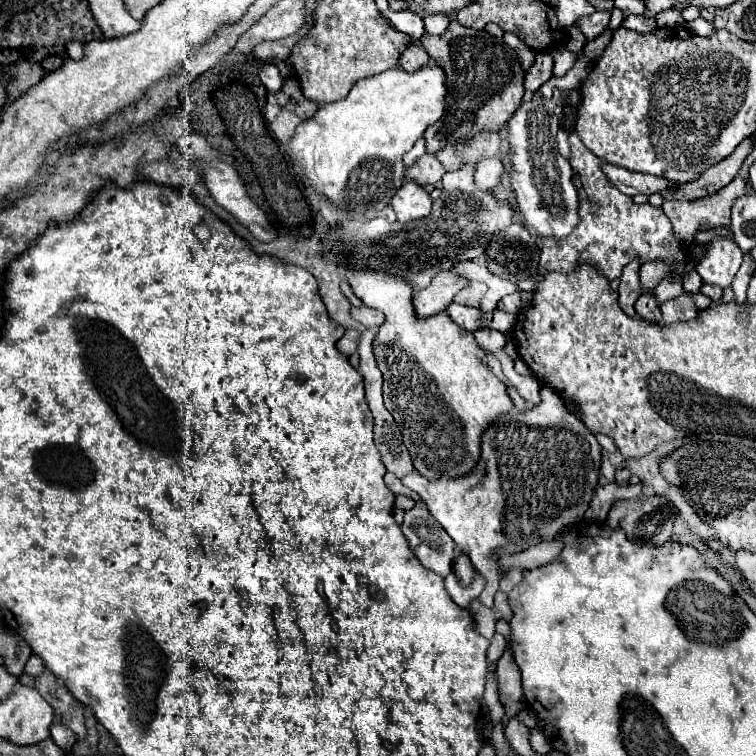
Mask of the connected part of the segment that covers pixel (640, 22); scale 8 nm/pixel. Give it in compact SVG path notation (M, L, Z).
M630 15L622 22L622 27L636 31L638 33L649 33L655 31L658 26L655 17L644 17L638 15Z

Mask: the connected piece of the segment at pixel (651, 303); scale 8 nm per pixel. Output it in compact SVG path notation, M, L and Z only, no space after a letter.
M642 293L642 295L638 297L638 301L636 301L634 307L636 307L636 315L638 315L640 319L646 319L646 321L650 321L650 323L660 323L660 319L662 319L660 307L656 305L652 293Z

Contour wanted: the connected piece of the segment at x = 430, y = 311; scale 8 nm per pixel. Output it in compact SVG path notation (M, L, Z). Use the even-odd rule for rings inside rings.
M452 271L438 273L426 289L414 293L412 305L414 305L416 317L426 319L426 317L432 317L432 315L444 311L452 303L452 297L466 285L468 285L468 281L454 275Z

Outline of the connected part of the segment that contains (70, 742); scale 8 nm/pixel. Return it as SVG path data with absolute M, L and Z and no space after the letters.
M52 725L50 731L52 731L54 743L58 747L62 747L66 753L70 753L72 747L74 747L74 743L76 743L76 735L68 727L64 727L64 725Z

